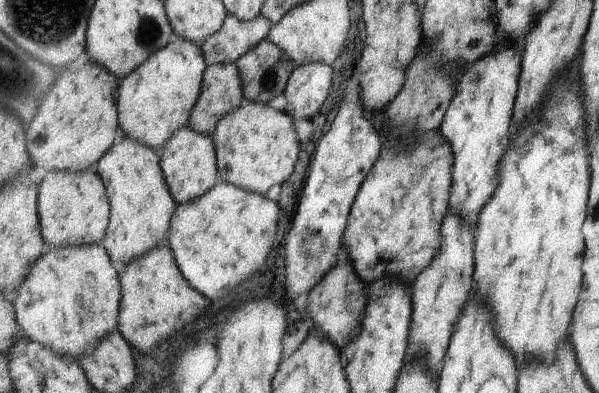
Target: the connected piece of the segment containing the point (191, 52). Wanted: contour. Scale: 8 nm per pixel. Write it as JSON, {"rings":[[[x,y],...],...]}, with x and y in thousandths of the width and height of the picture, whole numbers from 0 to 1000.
{"rings":[[[306,94],[289,97],[282,117],[205,204],[199,239],[199,310],[205,336],[242,361],[239,372],[267,384],[299,328],[316,321],[346,170],[336,117]]]}

